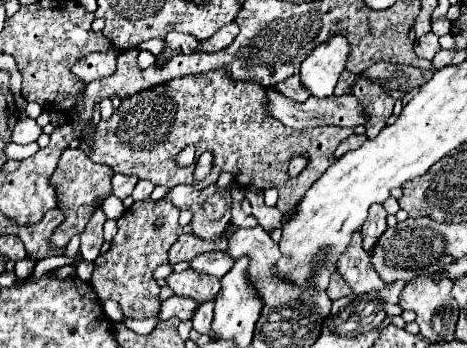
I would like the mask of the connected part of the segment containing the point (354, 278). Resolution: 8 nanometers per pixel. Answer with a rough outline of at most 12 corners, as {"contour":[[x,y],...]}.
{"contour":[[359,232],[337,272],[353,294],[399,302],[403,282],[385,284],[361,246]]}

